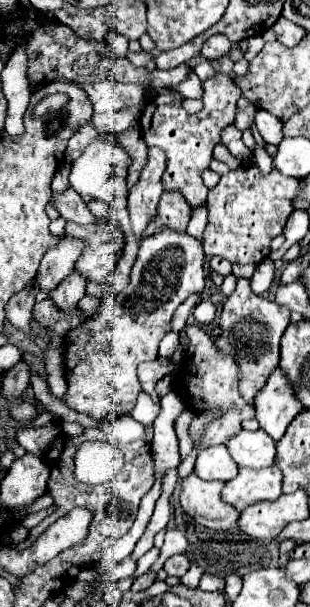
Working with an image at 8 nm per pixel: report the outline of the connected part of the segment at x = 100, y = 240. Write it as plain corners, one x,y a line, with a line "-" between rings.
67,222
65,236
77,238
85,242
85,248
75,262
75,272
83,274
83,278
93,280
97,284
105,284
111,272
115,270
117,256
121,252
121,244
115,240
111,226
105,224
89,224
79,226

